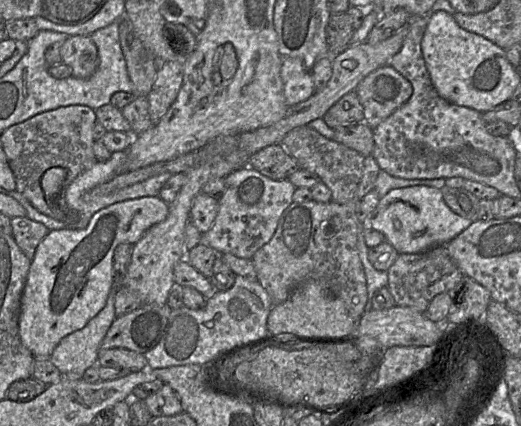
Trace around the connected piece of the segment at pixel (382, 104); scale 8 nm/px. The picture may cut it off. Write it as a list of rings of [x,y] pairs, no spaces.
[[[384,65],[365,76],[355,92],[364,109],[364,123],[375,128],[406,103],[413,87],[401,73]]]

